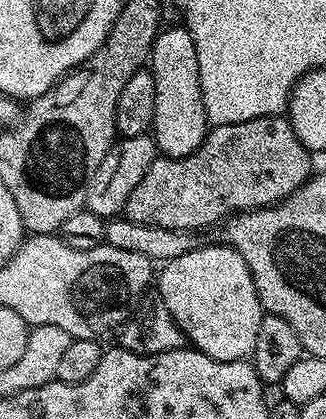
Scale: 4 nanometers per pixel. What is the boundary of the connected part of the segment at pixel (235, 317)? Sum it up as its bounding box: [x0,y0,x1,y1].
[156,244,264,362]

